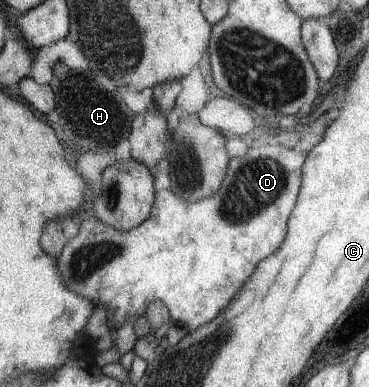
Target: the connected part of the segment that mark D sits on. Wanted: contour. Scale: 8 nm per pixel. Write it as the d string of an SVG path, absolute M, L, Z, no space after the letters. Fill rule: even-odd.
M281 145L247 149L243 157L229 161L229 175L225 175L225 183L221 183L215 195L189 202L172 191L160 190L156 193L153 213L126 232L109 227L98 219L81 221L77 235L68 239L57 255L57 271L63 277L64 286L91 300L95 308L103 305L113 334L123 323L134 325L134 321L144 315L148 303L157 300L168 309L171 324L185 327L188 332L196 330L227 307L252 277L256 267L284 244L287 222L299 197L306 158L292 147Z

